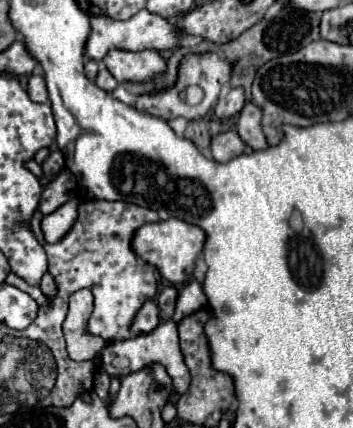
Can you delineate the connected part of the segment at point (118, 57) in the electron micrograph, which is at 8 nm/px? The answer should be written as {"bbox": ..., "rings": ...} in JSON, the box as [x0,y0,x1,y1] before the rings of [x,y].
{"bbox":[102,50,166,82],"rings":[[[110,50],[102,62],[118,82],[148,82],[166,70],[166,60],[156,50]]]}

